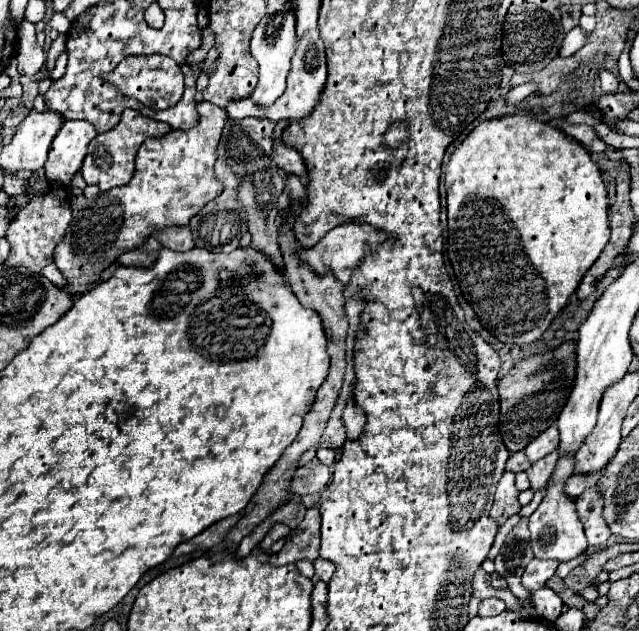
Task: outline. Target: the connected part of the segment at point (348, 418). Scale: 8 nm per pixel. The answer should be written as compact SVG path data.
M353 397L349 401L349 405L343 411L343 423L347 427L347 437L349 439L357 439L363 433L365 427L365 413L355 405Z

